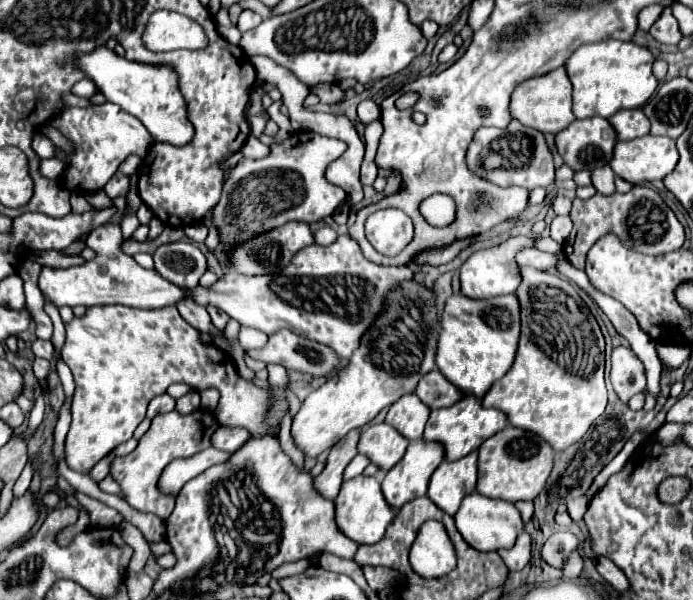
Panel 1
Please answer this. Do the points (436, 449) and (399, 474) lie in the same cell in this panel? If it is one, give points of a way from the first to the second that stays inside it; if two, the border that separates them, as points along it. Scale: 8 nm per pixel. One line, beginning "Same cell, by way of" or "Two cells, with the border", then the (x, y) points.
Same cell, by way of (403, 477), (398, 480)

